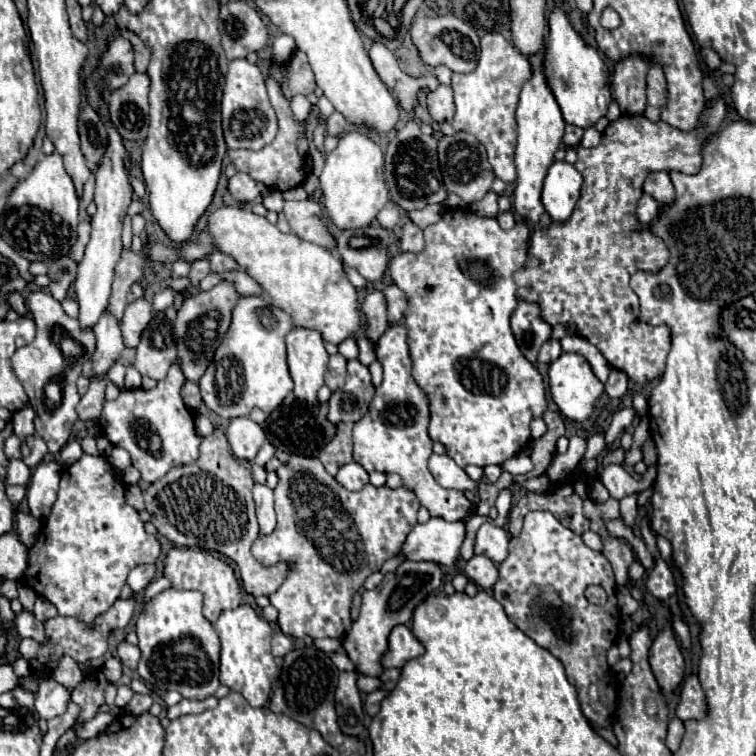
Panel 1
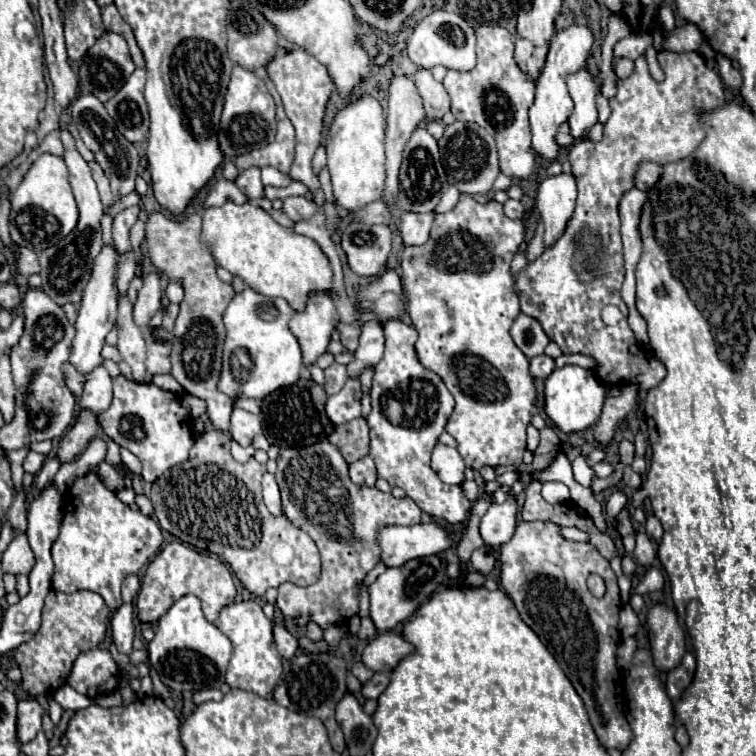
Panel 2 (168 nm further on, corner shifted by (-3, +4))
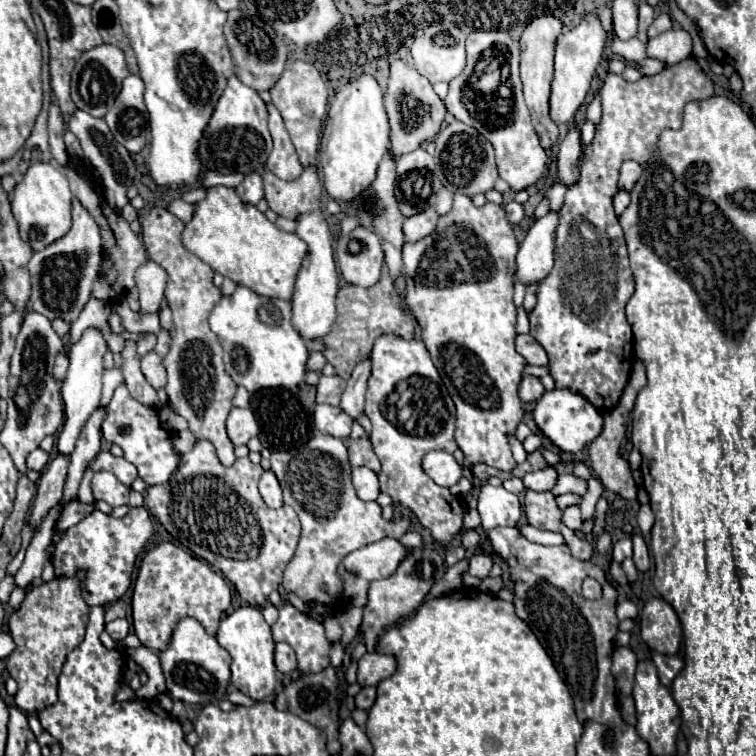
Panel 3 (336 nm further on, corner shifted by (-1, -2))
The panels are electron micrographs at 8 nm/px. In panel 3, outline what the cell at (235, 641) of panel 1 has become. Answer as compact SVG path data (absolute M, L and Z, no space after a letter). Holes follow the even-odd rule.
M242 606L222 618L216 640L232 656L232 684L242 694L254 698L256 702L262 702L270 694L274 694L278 682L274 666L274 640L260 608Z

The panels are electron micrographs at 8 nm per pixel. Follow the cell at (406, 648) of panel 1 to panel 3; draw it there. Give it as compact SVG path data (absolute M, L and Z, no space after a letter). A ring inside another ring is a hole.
M366 652L358 660L358 684L364 686L376 686L380 680L392 676L396 672L396 660L394 656L378 654L378 652Z

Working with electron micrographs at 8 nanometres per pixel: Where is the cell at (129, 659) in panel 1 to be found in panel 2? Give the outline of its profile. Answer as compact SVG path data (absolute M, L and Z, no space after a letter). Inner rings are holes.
M122 604L112 616L112 640L122 654L132 654L134 640L134 606Z

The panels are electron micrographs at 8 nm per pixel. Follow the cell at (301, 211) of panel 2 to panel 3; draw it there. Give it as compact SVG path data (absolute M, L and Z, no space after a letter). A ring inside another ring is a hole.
M312 164L306 166L302 176L294 182L282 182L268 168L264 168L264 190L270 210L278 216L296 220L298 216L320 208L324 186L318 176L318 168Z

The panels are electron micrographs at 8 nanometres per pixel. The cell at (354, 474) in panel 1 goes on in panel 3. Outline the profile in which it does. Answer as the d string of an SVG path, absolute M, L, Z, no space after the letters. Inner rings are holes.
M352 468L352 482L356 488L356 494L360 500L376 500L380 494L380 486L378 486L378 476L366 468Z

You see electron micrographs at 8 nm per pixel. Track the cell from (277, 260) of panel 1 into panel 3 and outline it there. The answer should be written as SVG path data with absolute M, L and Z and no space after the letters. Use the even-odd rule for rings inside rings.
M212 186L206 198L194 204L194 216L182 230L184 248L196 254L212 270L248 286L260 296L290 300L300 262L308 252L304 240L296 234L276 228L256 206L244 204L234 188Z

